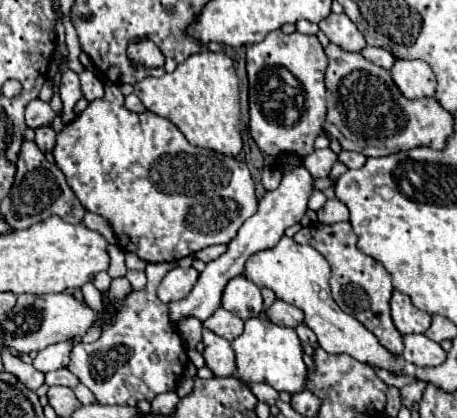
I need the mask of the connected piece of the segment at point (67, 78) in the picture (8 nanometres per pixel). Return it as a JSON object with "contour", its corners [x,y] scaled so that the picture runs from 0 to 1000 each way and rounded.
{"contour":[[[144,165],[144,170],[136,175],[136,184],[131,184],[131,208],[127,208],[127,218],[131,218],[136,251],[140,251],[136,289],[140,289],[140,294],[149,294],[149,289],[158,289],[158,280],[166,280],[166,275],[162,275],[162,266],[158,266],[158,256],[162,256],[162,251],[166,251],[166,242],[179,232],[171,179],[166,179],[162,170]]]}

